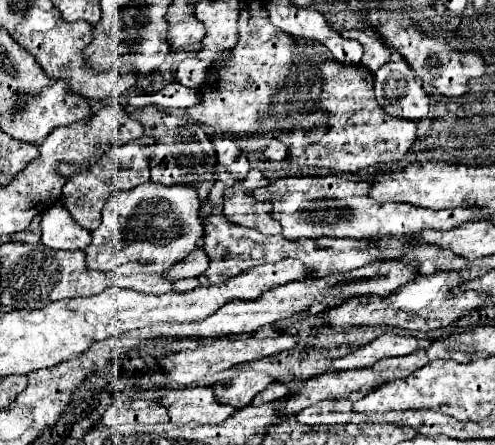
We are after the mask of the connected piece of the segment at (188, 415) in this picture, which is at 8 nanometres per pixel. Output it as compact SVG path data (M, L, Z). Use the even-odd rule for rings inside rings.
M186 387L178 391L168 391L160 403L168 409L170 421L174 425L196 421L218 425L234 415L236 407L218 403L212 387Z

